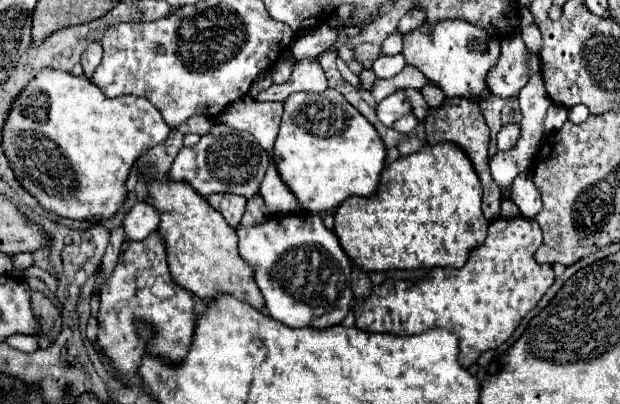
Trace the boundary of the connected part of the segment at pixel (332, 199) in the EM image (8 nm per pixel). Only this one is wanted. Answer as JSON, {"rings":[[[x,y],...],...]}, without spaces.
{"rings":[[[336,89],[322,93],[298,91],[284,101],[274,161],[304,211],[322,213],[340,207],[348,197],[372,197],[378,191],[386,147],[374,125]]]}

